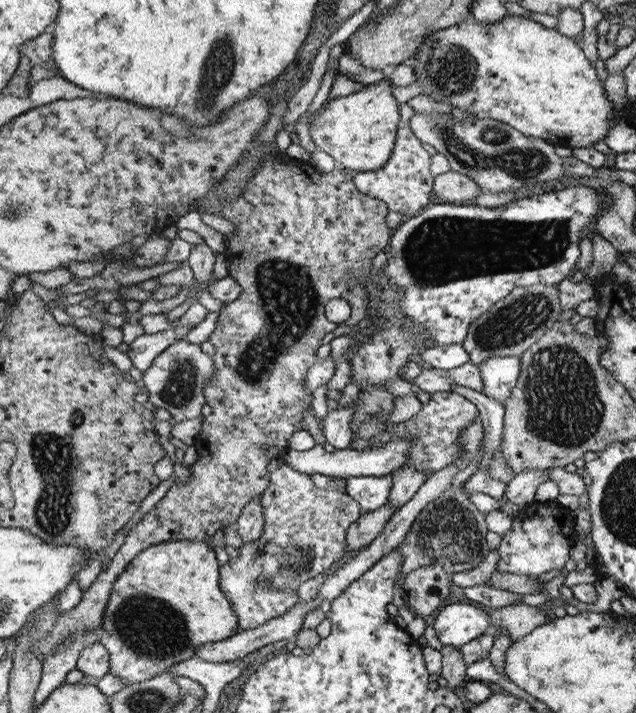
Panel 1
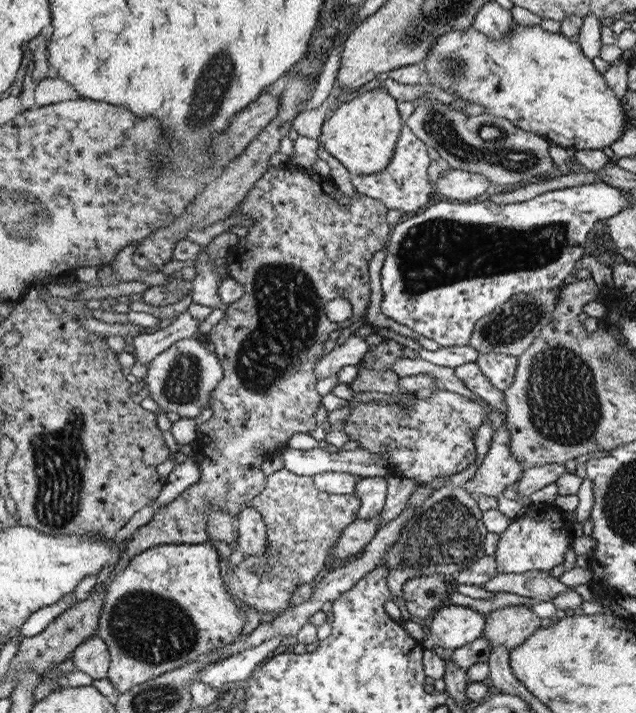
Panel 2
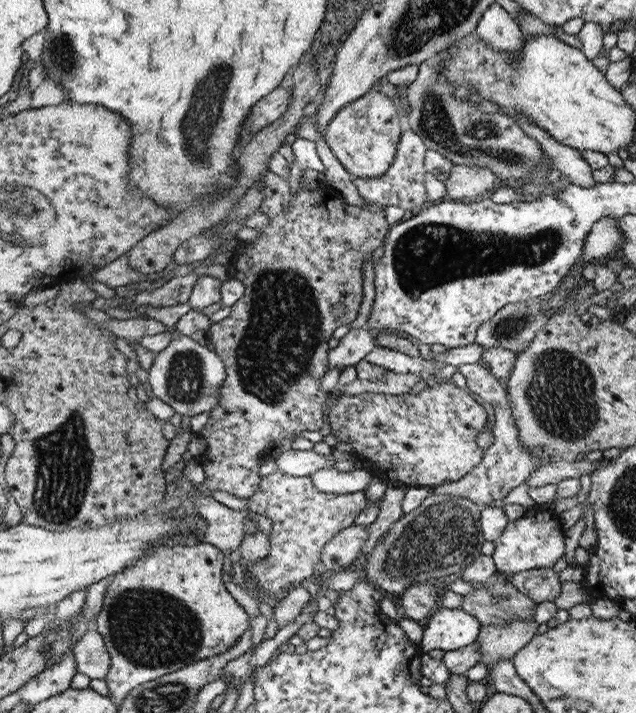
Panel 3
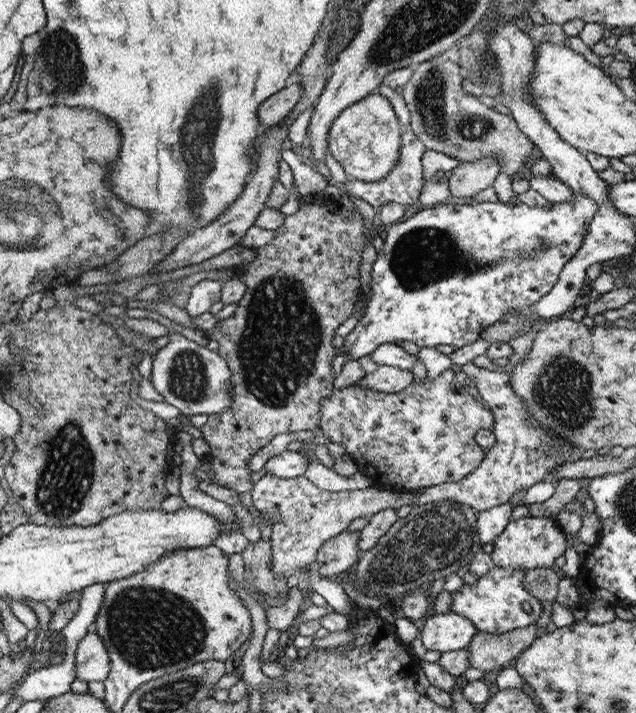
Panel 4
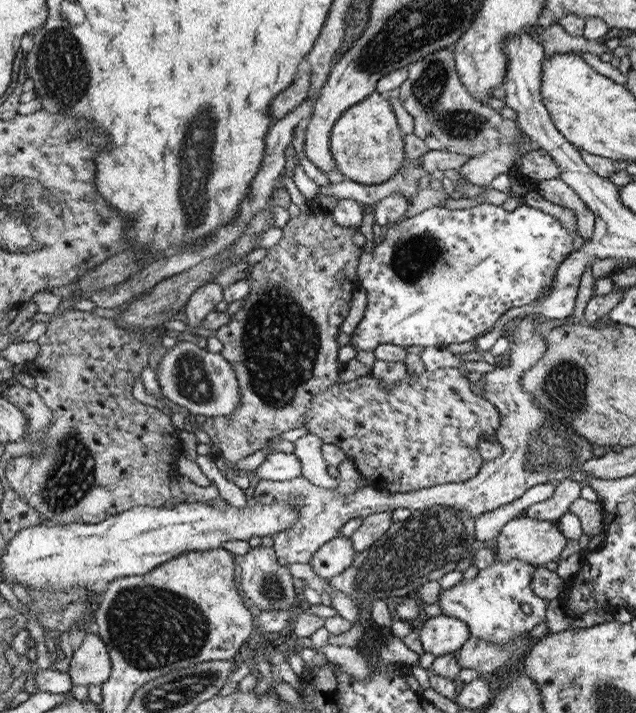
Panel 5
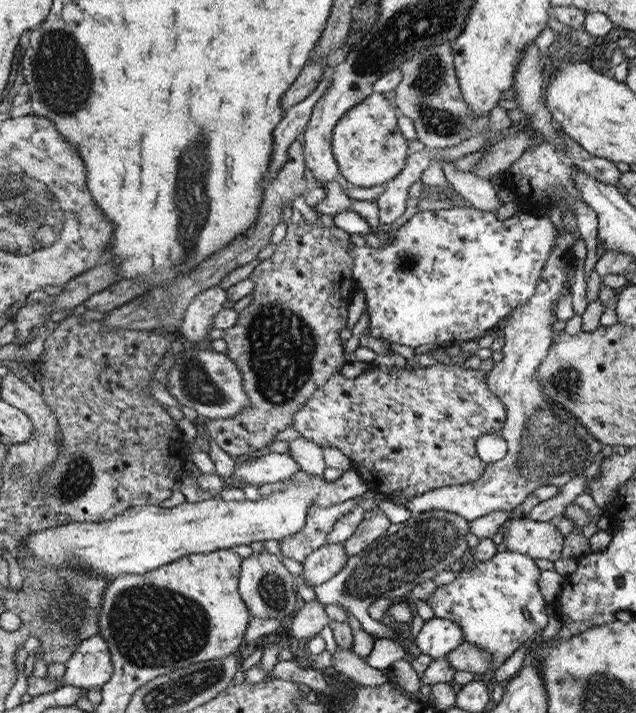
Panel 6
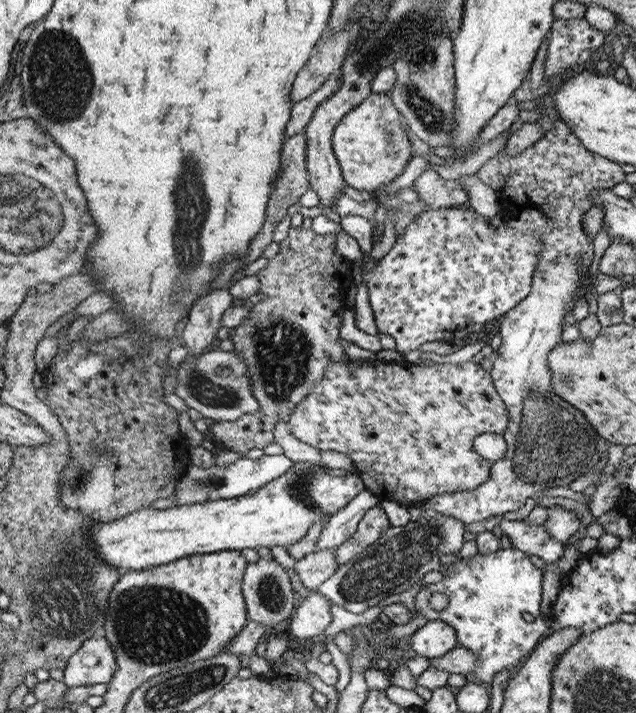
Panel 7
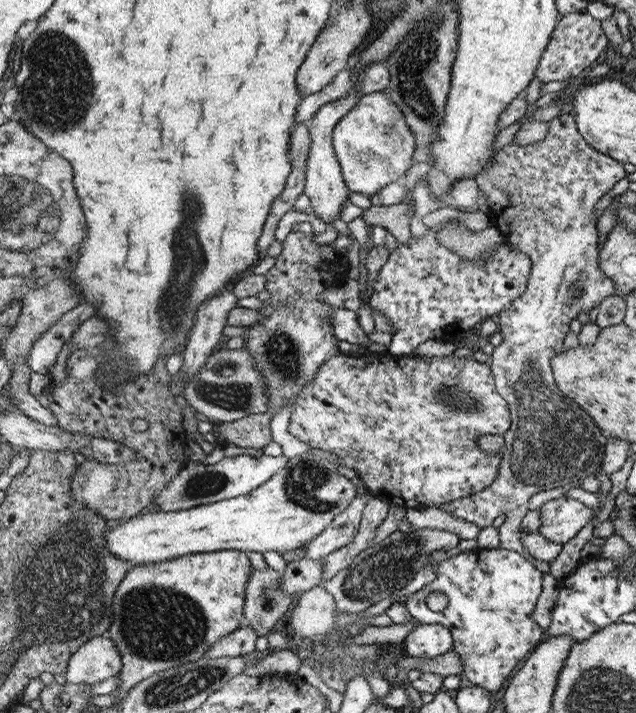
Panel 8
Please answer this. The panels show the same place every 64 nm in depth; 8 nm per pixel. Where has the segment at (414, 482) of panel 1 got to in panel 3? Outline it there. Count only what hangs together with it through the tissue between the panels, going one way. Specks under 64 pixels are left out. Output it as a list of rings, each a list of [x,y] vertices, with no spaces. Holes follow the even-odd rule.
[[[392,481],[387,482],[387,489],[378,516],[369,525],[369,536],[367,536],[362,547],[363,555],[370,553],[378,544],[378,540],[388,532],[397,520],[405,515],[402,511],[402,500],[404,500],[404,495],[409,487],[408,485],[397,485]]]

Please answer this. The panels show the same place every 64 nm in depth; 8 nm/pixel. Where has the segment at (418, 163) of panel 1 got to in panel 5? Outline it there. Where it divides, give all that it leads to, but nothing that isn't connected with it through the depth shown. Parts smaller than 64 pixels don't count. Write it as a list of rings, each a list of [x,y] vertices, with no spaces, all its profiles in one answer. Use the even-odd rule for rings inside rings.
[[[414,134],[404,135],[404,143],[406,158],[396,176],[377,185],[363,185],[346,178],[337,184],[330,183],[322,189],[322,194],[324,196],[332,194],[335,198],[340,199],[349,198],[372,207],[383,198],[396,194],[405,196],[409,201],[424,184],[425,172],[423,168],[416,166],[416,161],[424,157],[429,152],[429,148]]]

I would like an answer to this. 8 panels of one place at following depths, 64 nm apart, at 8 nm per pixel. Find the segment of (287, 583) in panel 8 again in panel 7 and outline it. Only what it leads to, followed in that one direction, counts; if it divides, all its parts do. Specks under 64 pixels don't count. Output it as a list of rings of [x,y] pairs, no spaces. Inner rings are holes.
[[[324,549],[307,554],[301,561],[295,562],[292,572],[292,586],[304,593],[316,591],[334,572],[339,564],[336,549]]]

